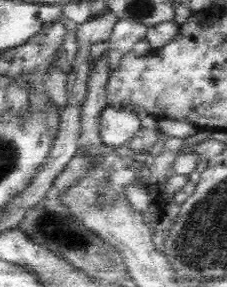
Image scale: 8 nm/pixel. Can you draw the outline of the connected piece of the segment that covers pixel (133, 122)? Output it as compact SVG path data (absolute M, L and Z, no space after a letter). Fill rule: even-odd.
M106 105L98 114L97 128L103 144L119 147L130 142L141 124L135 113L115 105Z

